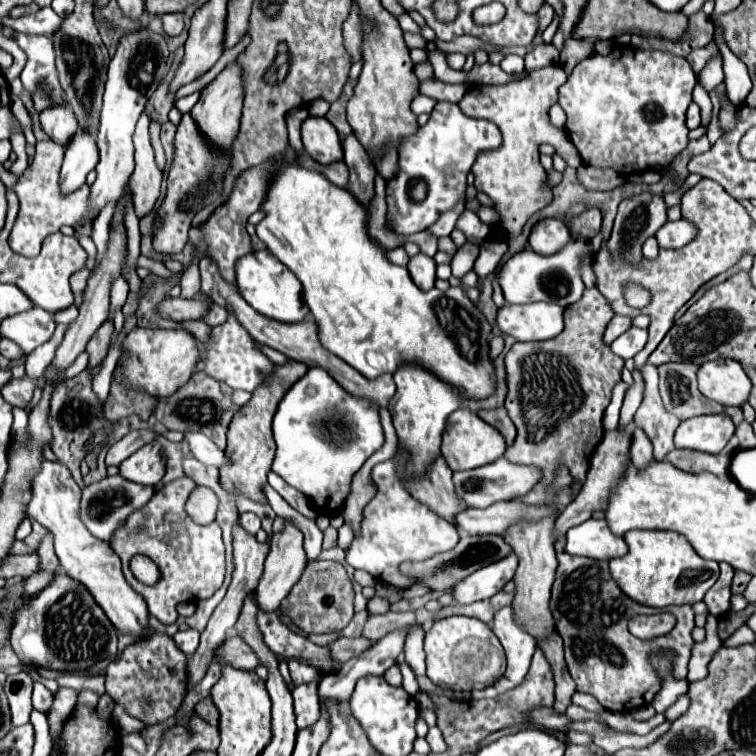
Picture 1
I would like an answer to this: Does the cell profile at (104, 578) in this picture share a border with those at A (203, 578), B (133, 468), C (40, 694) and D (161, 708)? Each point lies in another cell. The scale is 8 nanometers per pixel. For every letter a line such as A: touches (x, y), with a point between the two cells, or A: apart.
A: touches (126, 579)
B: apart
C: apart
D: touches (142, 636)

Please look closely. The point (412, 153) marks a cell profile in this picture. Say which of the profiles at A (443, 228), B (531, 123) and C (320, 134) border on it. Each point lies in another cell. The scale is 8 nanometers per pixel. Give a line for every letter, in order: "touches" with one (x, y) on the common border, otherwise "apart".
A: touches (445, 211)
B: touches (486, 119)
C: apart

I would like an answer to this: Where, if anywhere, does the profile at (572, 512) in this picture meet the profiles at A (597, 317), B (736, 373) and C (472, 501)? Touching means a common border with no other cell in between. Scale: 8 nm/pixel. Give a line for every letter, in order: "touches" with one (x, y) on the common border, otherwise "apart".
A: touches (590, 457)
B: apart
C: apart

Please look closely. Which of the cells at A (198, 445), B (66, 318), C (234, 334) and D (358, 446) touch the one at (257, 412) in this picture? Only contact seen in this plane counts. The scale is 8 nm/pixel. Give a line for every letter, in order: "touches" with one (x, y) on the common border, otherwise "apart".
A: touches (227, 460)
B: apart
C: touches (267, 385)
D: touches (274, 416)

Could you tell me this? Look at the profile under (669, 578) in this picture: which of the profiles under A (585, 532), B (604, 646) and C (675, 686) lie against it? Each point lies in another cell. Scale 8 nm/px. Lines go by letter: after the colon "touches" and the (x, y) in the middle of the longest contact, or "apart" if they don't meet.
A: touches (626, 552)
B: touches (626, 593)
C: apart

